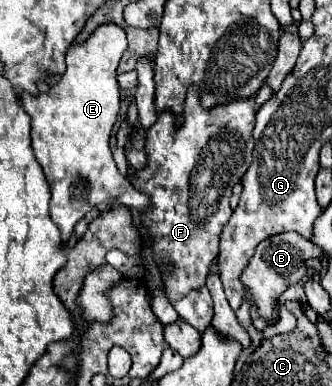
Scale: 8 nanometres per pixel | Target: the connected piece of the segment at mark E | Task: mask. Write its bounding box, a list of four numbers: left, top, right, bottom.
[21,25,149,245]

